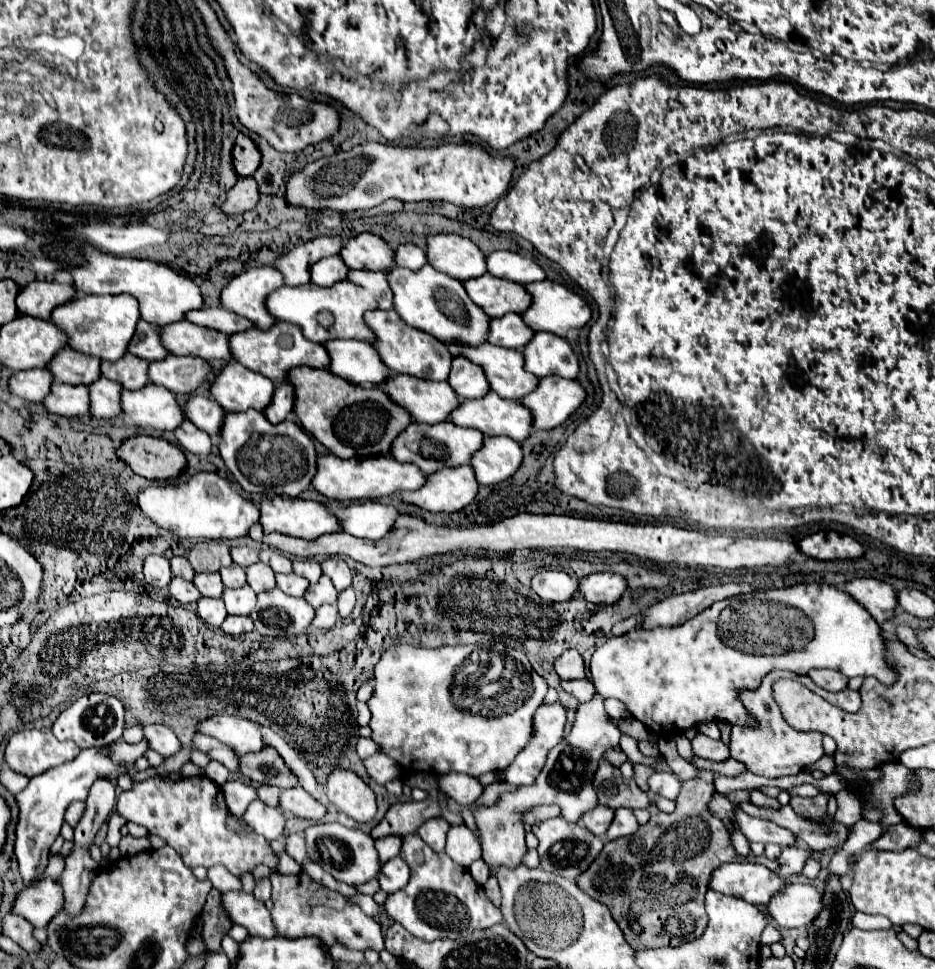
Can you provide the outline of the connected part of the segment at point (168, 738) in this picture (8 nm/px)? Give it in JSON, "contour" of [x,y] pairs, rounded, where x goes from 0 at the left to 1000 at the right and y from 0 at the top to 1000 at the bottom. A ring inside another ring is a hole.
{"contour":[[[158,748],[154,750],[154,763],[158,763],[160,773],[173,777],[175,781],[188,779],[193,775],[193,765],[188,761],[188,756],[178,750],[178,748]]]}

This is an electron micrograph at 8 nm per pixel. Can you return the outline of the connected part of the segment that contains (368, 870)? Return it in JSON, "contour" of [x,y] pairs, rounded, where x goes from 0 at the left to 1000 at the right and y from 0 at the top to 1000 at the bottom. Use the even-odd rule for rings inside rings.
{"contour":[[[342,849],[342,851],[329,853],[325,862],[327,862],[329,886],[340,891],[359,909],[366,909],[372,913],[385,913],[396,907],[402,907],[404,901],[409,899],[409,891],[400,874],[400,866],[385,856],[374,856],[364,849]]]}

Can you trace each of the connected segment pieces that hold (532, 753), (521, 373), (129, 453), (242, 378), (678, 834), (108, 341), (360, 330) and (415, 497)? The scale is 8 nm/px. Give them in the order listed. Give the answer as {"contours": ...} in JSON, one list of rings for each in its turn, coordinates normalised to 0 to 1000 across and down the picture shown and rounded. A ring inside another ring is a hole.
{"contours":[[[[597,723],[590,728],[580,725],[569,742],[565,769],[537,796],[537,804],[548,810],[569,810],[582,792],[586,775],[599,767],[603,744],[605,736]]],[[[518,354],[509,360],[501,360],[498,356],[481,356],[479,358],[483,362],[483,366],[496,366],[501,370],[505,370],[505,375],[518,379],[518,385],[524,393],[524,401],[530,404],[535,410],[539,412],[548,412],[548,414],[556,414],[556,410],[569,406],[573,399],[575,399],[575,391],[565,385],[560,381],[560,366],[552,360],[541,360],[541,358],[530,358],[530,356],[524,356],[524,354]]],[[[160,449],[133,453],[130,459],[124,463],[124,470],[143,488],[156,494],[190,492],[199,480],[199,474],[190,461]]],[[[246,373],[229,391],[225,406],[244,426],[263,424],[261,420],[282,424],[291,416],[293,395],[255,373]]],[[[757,794],[745,796],[742,804],[730,807],[721,839],[699,839],[676,864],[650,868],[642,884],[637,884],[637,889],[616,907],[620,917],[652,938],[678,981],[712,975],[723,977],[749,967],[757,953],[757,944],[753,940],[757,905],[761,903],[761,897],[770,895],[774,889],[810,890],[826,899],[832,895],[831,888],[824,888],[818,882],[810,885],[806,881],[798,885],[787,882],[772,847],[761,843],[757,837],[757,827],[766,818],[766,802]],[[702,874],[706,874],[706,882]],[[650,899],[670,899],[652,920]]],[[[88,304],[71,315],[64,315],[56,323],[53,331],[64,335],[73,344],[73,358],[88,362],[88,364],[103,366],[111,373],[126,373],[135,364],[137,354],[145,342],[145,333],[150,331],[150,315],[141,304]]],[[[368,288],[364,292],[357,292],[355,296],[342,296],[336,292],[329,294],[321,294],[321,296],[299,296],[295,298],[291,304],[287,304],[287,321],[297,329],[297,331],[306,331],[306,333],[314,333],[321,335],[325,348],[329,348],[336,354],[347,354],[353,350],[381,350],[381,352],[391,352],[398,354],[402,352],[402,346],[398,344],[398,340],[389,333],[389,323],[404,319],[402,315],[402,304],[398,300],[391,300],[389,296]],[[364,319],[366,319],[366,327],[364,327]],[[342,321],[353,321],[357,327],[357,333],[353,337],[347,337],[340,333],[340,323]],[[368,325],[372,325],[372,331],[365,332],[370,329]]],[[[492,480],[492,484],[473,484],[471,488],[458,490],[451,505],[430,509],[430,515],[462,529],[486,529],[507,517],[511,503],[507,484],[503,480]]]]}

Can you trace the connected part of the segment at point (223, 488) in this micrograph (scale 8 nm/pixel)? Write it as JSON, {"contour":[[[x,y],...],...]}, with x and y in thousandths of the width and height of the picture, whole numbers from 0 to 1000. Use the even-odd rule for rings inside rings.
{"contour":[[[210,488],[201,494],[173,501],[173,503],[158,503],[148,509],[148,521],[154,525],[154,531],[163,534],[165,540],[175,544],[178,548],[186,550],[193,556],[225,556],[225,558],[235,558],[235,556],[252,556],[252,554],[263,554],[267,544],[278,538],[278,523],[261,515],[257,509],[252,509],[242,494],[237,494],[231,488]]]}

